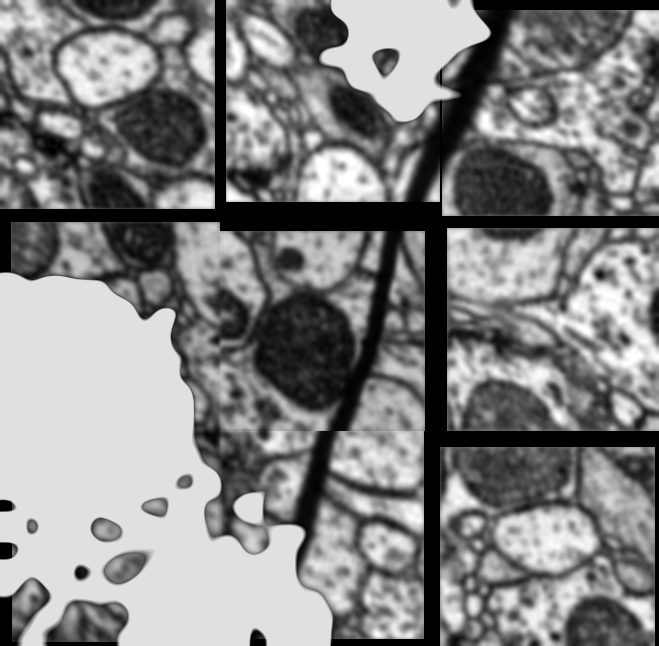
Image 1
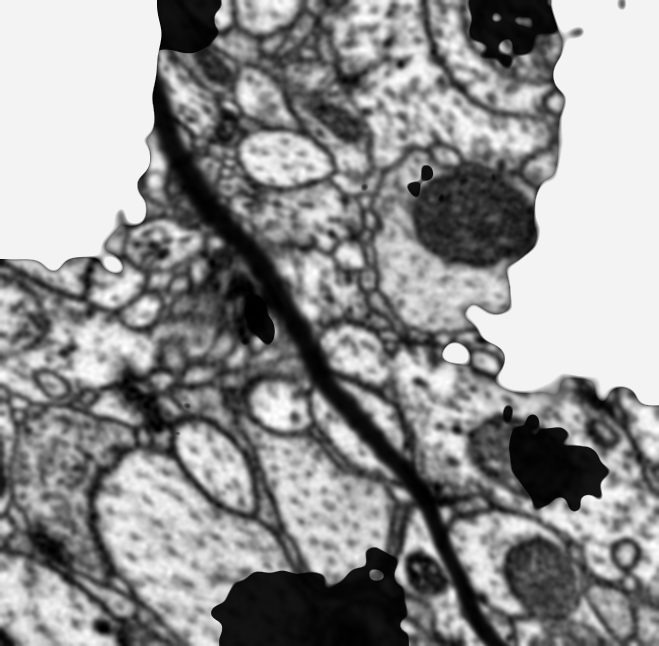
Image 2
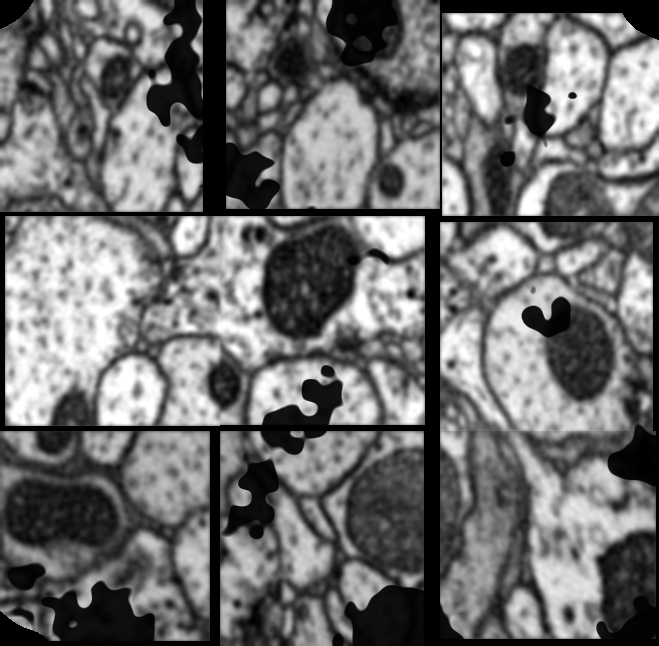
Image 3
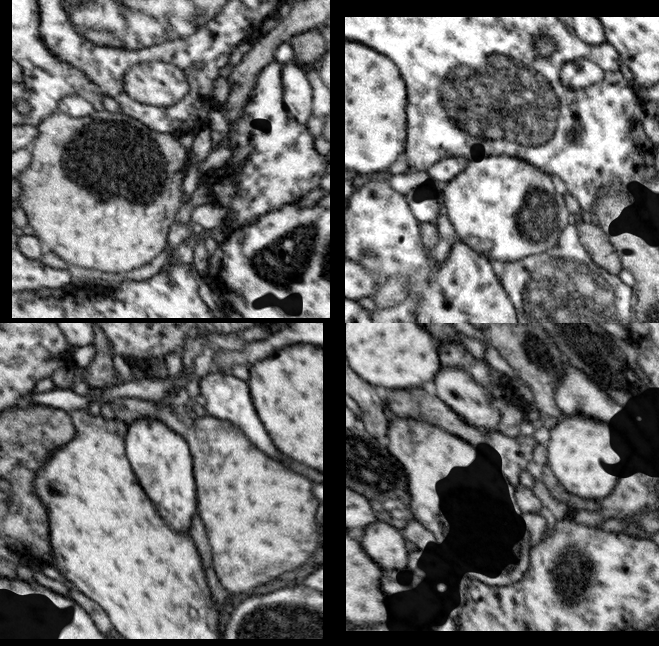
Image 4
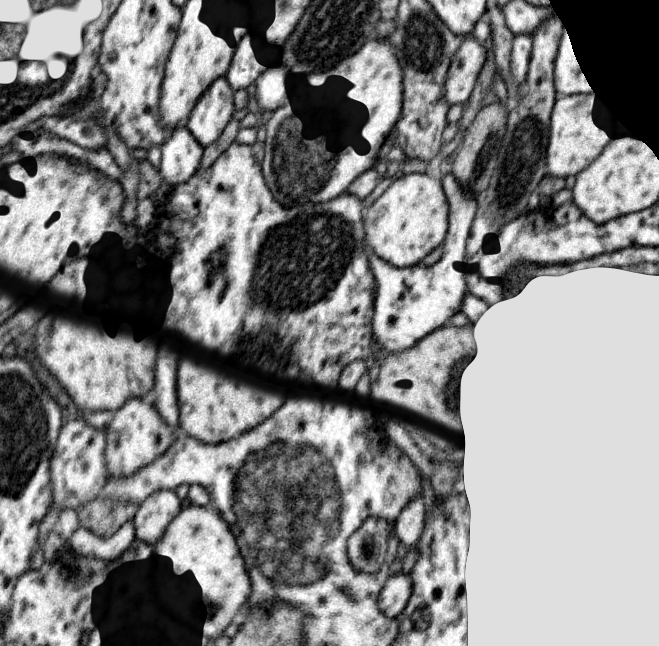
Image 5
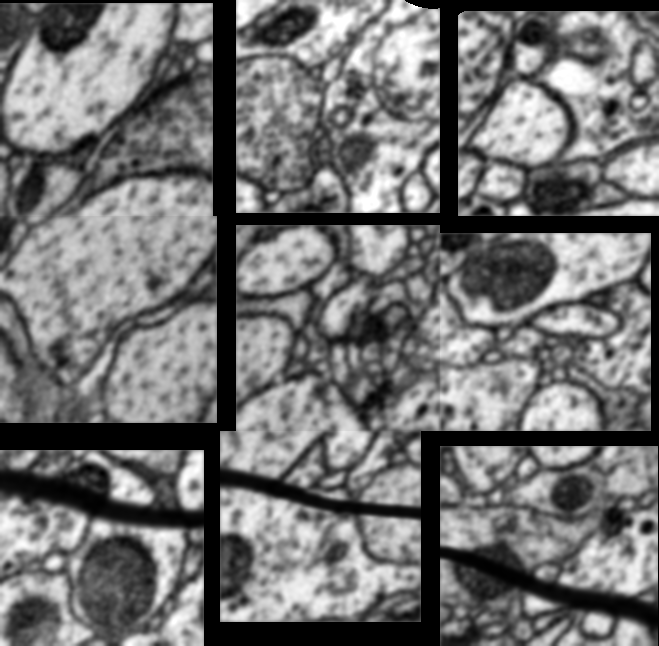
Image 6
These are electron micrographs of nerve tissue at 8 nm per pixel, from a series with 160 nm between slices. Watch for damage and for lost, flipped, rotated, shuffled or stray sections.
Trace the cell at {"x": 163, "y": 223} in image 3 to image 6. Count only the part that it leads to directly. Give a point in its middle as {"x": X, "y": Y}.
{"x": 528, "y": 126}

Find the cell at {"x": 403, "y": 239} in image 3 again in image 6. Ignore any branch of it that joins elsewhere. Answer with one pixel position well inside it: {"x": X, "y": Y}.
{"x": 561, "y": 422}

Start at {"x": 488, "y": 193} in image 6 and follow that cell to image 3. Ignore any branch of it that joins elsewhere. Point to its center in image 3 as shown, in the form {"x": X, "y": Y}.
{"x": 230, "y": 87}

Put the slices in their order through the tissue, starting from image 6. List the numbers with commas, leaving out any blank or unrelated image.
6, 2, 4, 5, 1, 3

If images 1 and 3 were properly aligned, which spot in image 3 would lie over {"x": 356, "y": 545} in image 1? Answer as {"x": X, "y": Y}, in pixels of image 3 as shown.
{"x": 230, "y": 492}

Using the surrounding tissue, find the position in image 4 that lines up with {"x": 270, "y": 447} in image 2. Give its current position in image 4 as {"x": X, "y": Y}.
{"x": 207, "y": 431}

